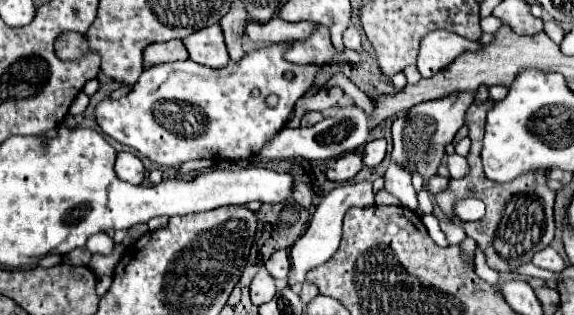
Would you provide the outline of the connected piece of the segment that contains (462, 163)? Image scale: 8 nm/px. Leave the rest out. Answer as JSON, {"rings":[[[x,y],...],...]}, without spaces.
{"rings":[[[453,154],[453,156],[447,156],[447,162],[449,162],[449,172],[451,172],[451,178],[465,178],[471,170],[467,158],[459,156],[459,154]]]}

